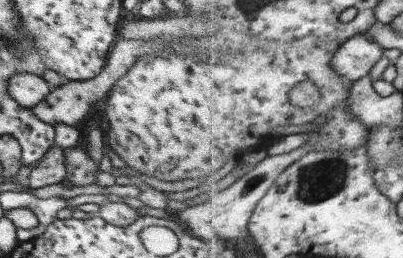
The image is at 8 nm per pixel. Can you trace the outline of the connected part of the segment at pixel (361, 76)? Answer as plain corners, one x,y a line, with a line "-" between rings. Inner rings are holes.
358,34
340,48
333,63
340,76
356,84
367,79
382,61
384,51
385,47
370,34

